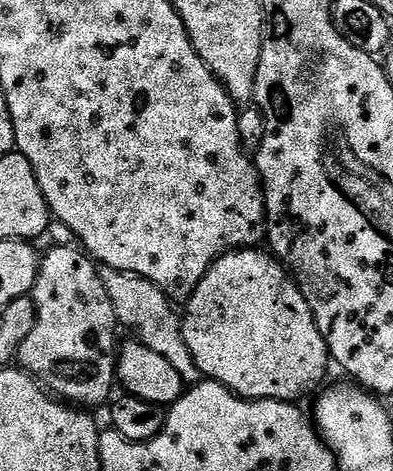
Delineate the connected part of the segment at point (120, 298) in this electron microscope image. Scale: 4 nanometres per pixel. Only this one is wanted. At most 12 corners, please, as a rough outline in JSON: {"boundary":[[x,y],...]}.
{"boundary":[[99,268],[115,319],[198,384],[183,321],[163,289]]}

